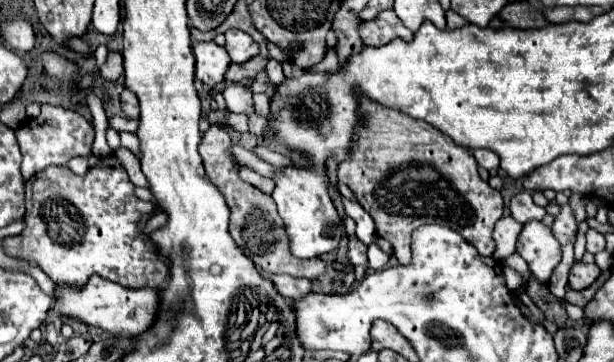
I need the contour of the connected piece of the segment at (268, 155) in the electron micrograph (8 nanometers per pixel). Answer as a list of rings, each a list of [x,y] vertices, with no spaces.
[[[257,145],[252,151],[258,156],[261,157],[265,162],[275,166],[283,167],[283,165],[293,165],[285,155],[279,154],[269,149],[267,146]]]

